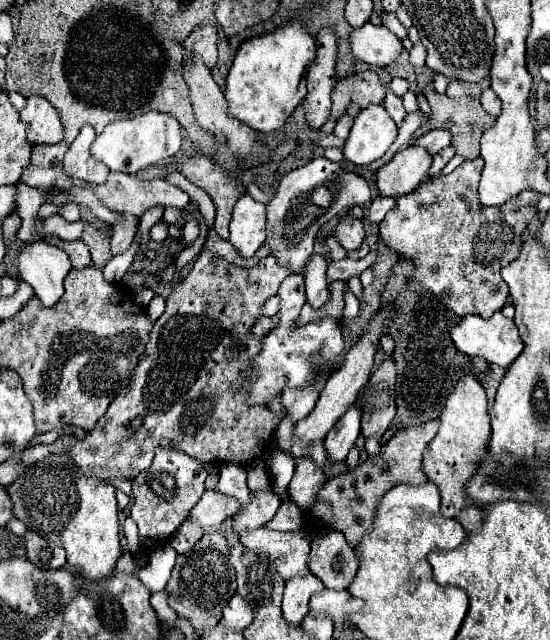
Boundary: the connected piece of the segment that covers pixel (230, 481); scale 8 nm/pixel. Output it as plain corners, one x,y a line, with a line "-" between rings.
223,464
221,472
219,472
219,482
215,486
217,492
237,496
241,502
241,508
245,508
245,504
249,502
249,496
251,496
251,490
245,484
245,478
247,478
245,474
247,474
245,468
239,464

